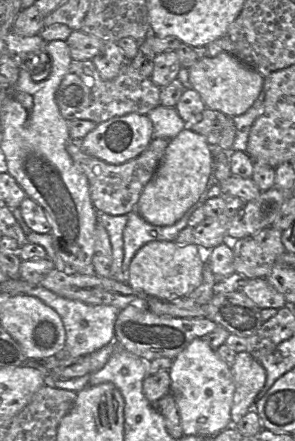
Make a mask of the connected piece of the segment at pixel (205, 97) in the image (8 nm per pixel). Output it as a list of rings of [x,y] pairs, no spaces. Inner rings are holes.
[[[226,51],[214,57],[199,59],[188,68],[188,72],[191,87],[199,93],[206,108],[220,111],[230,117],[244,114],[263,89],[264,77]]]

